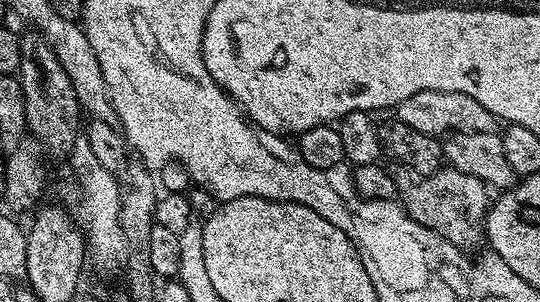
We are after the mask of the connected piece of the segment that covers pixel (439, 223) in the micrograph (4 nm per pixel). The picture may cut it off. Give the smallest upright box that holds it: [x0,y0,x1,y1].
[391,165,490,249]

